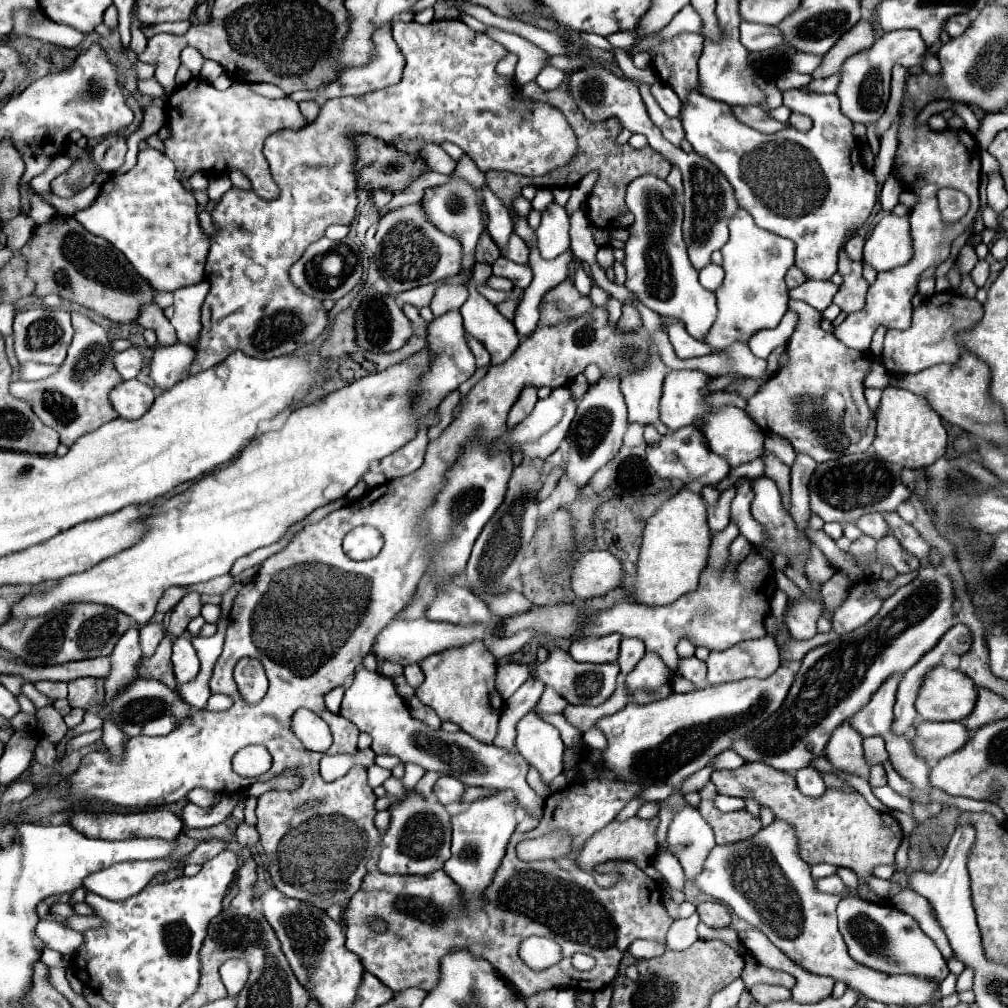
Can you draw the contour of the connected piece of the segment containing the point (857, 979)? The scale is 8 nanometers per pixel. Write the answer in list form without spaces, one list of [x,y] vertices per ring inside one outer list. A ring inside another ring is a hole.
[[[773,820],[753,838],[735,844],[715,846],[703,866],[703,872],[693,878],[697,888],[707,896],[727,904],[739,918],[761,930],[787,958],[803,970],[819,976],[843,980],[871,1000],[887,1006],[921,1006],[927,1004],[937,986],[925,978],[907,978],[875,972],[847,954],[843,936],[837,930],[835,908],[839,896],[821,894],[815,890],[811,866],[799,858],[799,840],[791,824]]]

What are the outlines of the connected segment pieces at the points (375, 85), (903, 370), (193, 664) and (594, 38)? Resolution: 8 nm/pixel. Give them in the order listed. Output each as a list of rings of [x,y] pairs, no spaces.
[[[391,22],[377,28],[375,34],[373,34],[373,42],[375,42],[375,56],[371,62],[363,64],[363,66],[355,66],[355,68],[347,68],[339,80],[327,84],[325,88],[319,88],[319,90],[303,90],[303,92],[295,92],[291,98],[293,100],[317,100],[317,102],[325,102],[325,100],[331,100],[331,98],[339,98],[339,96],[363,96],[363,94],[369,94],[369,92],[377,92],[377,90],[383,90],[387,86],[393,86],[401,80],[401,74],[403,74],[403,66],[405,66],[405,58],[401,54],[401,50],[397,48],[393,36],[391,36]]]
[[[955,290],[937,292],[925,298],[923,306],[913,310],[911,328],[903,332],[887,330],[881,362],[891,374],[917,374],[935,364],[955,364],[961,356],[961,346],[957,344],[955,336],[963,330],[969,330],[975,322],[979,322],[981,316],[981,304],[975,298],[965,298]]]
[[[187,638],[173,640],[173,668],[177,684],[185,684],[197,678],[199,674],[199,658],[193,644]]]
[[[583,32],[581,33],[581,38],[586,42],[609,52],[613,52],[615,49],[605,37],[597,34],[588,34]]]

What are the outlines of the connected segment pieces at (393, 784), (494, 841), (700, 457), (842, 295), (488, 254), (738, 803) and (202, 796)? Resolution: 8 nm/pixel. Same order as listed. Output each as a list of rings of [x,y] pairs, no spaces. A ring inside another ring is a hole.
[[[391,776],[391,778],[389,778],[389,780],[387,780],[383,786],[385,786],[387,794],[389,794],[389,796],[393,796],[397,802],[407,798],[407,792],[405,792],[405,788],[403,788],[401,780],[397,780],[397,778],[393,778],[393,776]]]
[[[497,790],[489,796],[483,796],[469,804],[463,812],[451,818],[453,824],[453,844],[451,844],[451,858],[445,862],[445,872],[461,886],[467,900],[479,898],[483,888],[491,884],[495,870],[505,854],[507,842],[515,832],[517,818],[517,800],[513,790]]]
[[[647,426],[645,442],[647,442],[647,462],[659,478],[681,480],[683,484],[693,480],[701,480],[705,484],[717,484],[729,472],[727,462],[709,450],[707,440],[703,438],[703,432],[699,432],[695,426],[685,426],[665,436],[661,436],[655,430],[655,426]]]
[[[841,250],[839,254],[839,274],[843,276],[843,284],[839,286],[839,292],[835,294],[833,302],[843,308],[843,312],[859,312],[865,308],[865,296],[867,296],[867,280],[861,274],[861,262],[851,262]]]
[[[481,236],[477,244],[477,262],[495,262],[499,258],[499,248],[489,236]]]
[[[717,796],[717,798],[715,798],[715,806],[717,806],[721,812],[735,812],[735,810],[741,810],[741,808],[745,808],[745,802],[743,802],[743,798]]]
[[[191,790],[187,800],[201,806],[201,808],[211,808],[221,800],[221,794],[219,792],[209,792],[209,790]]]

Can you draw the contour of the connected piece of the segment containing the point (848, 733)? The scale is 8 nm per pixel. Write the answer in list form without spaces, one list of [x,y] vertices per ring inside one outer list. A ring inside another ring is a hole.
[[[845,722],[831,736],[827,750],[825,750],[825,758],[829,760],[829,764],[833,768],[853,774],[853,776],[859,776],[869,782],[869,766],[863,760],[861,742],[863,742],[861,734],[855,734],[855,730],[851,730],[851,724]]]

